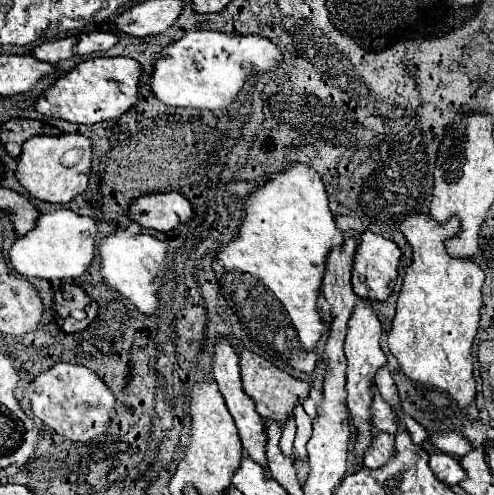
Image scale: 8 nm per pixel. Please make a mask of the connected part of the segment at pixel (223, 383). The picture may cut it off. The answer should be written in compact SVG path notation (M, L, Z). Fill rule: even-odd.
M218 340L216 344L216 352L214 352L214 362L212 362L212 374L218 382L218 388L220 388L220 394L224 396L226 400L226 406L238 426L238 432L240 432L240 438L242 438L242 444L244 444L244 450L248 452L248 456L258 462L262 468L264 468L264 476L266 478L272 478L270 474L270 468L266 464L266 442L268 442L268 432L266 432L266 422L264 418L256 412L256 406L254 406L254 400L244 392L242 388L242 376L240 376L240 358L238 354L234 352L234 348L230 346L228 340Z

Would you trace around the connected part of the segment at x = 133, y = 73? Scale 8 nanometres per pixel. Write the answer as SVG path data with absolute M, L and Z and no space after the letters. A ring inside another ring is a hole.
M92 58L78 64L66 76L60 76L56 84L40 96L36 110L46 116L76 124L98 124L104 120L114 120L138 104L140 76L142 64L138 64L134 58Z

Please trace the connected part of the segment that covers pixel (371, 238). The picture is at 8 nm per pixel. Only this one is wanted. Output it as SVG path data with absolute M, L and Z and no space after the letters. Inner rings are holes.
M364 232L360 236L360 248L356 252L354 268L352 268L354 294L362 300L378 300L378 302L388 300L388 296L396 284L396 278L398 278L400 258L402 258L402 250L396 242L386 240L378 234L372 234L372 232Z

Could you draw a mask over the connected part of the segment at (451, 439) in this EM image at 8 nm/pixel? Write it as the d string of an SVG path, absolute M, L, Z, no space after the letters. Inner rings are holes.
M444 432L444 434L438 434L438 436L430 436L430 442L434 442L446 454L452 454L452 456L458 456L458 458L462 458L464 454L474 450L474 444L470 440L466 440L462 434L456 434L456 432Z

